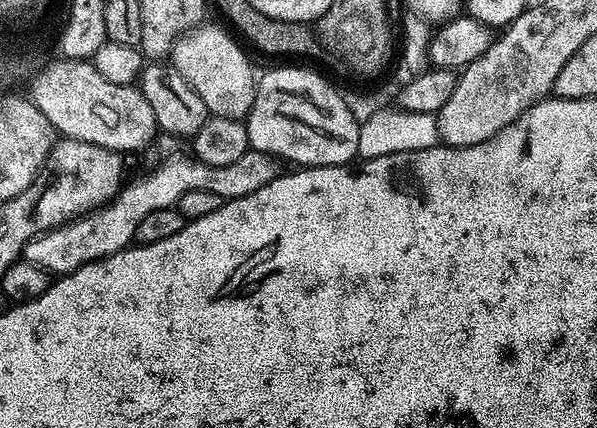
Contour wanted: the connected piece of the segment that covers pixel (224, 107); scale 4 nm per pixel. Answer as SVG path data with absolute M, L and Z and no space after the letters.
M207 26L194 27L175 42L169 56L170 66L175 67L185 81L189 81L193 93L205 101L211 115L246 120L255 100L257 70L250 57L239 48L240 40L226 26Z

